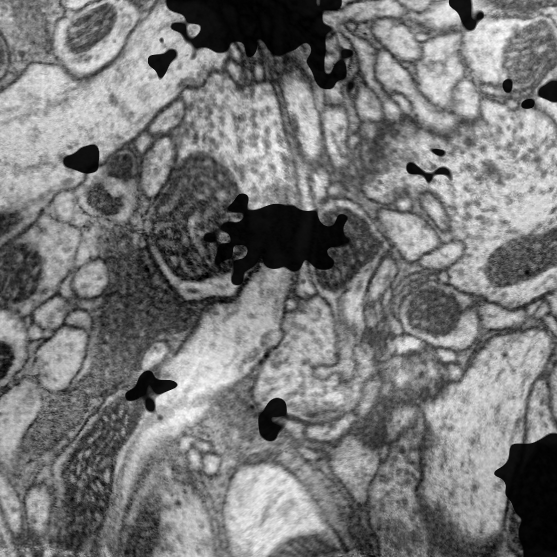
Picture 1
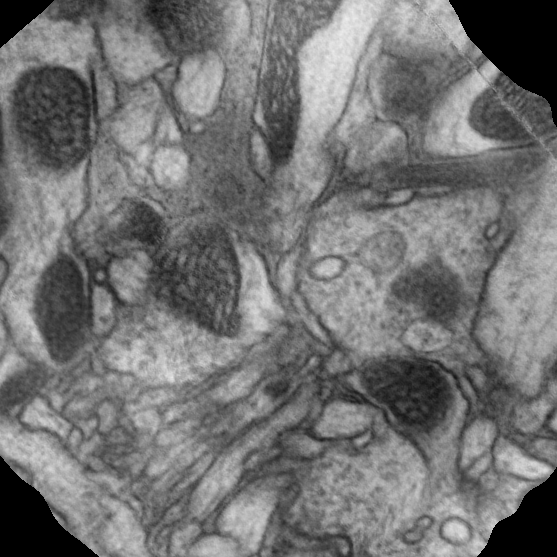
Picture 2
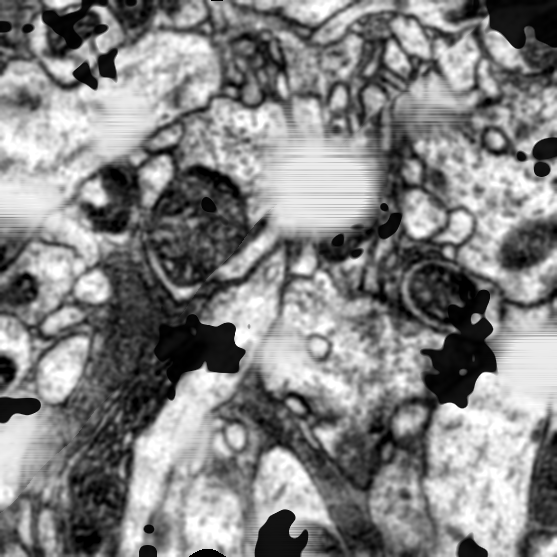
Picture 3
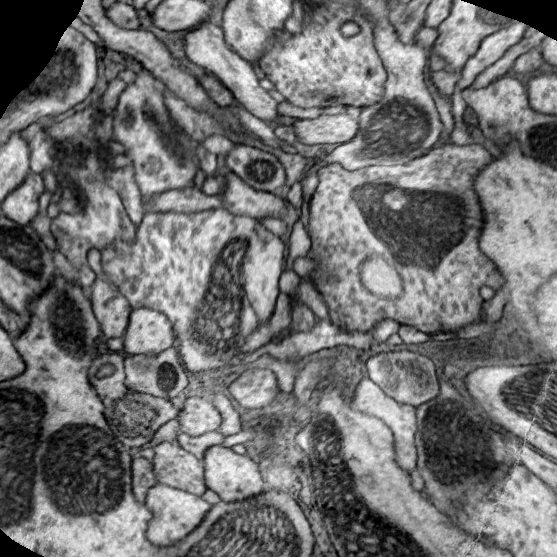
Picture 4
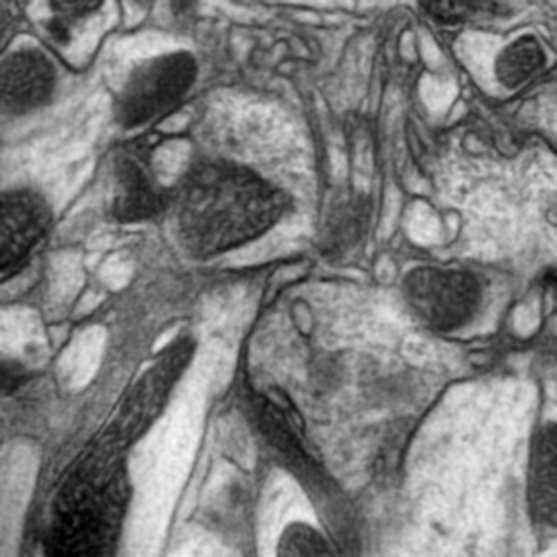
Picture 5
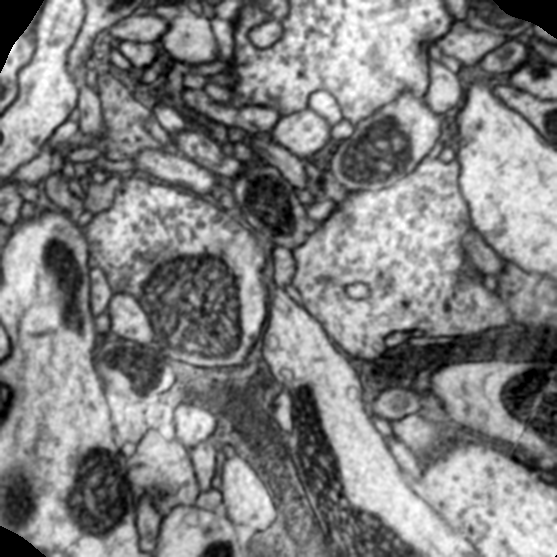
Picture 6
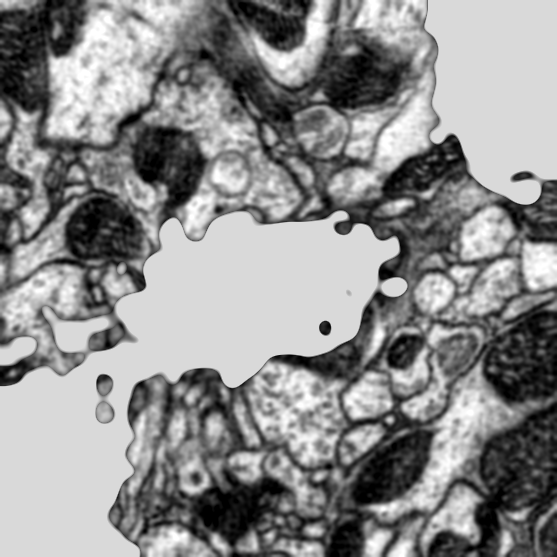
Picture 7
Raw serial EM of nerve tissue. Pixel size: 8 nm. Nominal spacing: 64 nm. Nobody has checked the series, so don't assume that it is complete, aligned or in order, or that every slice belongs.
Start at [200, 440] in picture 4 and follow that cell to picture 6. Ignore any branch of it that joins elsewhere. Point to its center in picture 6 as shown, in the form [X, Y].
[204, 455]

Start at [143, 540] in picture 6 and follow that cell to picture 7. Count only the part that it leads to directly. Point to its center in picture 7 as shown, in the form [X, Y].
[520, 305]

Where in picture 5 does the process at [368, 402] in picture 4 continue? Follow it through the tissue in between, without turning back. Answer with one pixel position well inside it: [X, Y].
[213, 442]

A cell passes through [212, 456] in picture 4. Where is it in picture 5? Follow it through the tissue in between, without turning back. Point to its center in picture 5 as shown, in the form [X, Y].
[77, 366]

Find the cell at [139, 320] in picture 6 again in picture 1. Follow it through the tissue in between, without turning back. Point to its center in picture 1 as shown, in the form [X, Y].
[156, 167]

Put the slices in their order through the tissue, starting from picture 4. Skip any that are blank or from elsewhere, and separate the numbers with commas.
4, 7, 2, 5, 6, 3, 1

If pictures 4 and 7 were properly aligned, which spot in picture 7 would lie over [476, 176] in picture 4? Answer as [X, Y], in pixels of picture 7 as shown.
[97, 142]

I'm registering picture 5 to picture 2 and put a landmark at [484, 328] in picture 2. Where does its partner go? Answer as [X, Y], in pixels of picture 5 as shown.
[452, 397]

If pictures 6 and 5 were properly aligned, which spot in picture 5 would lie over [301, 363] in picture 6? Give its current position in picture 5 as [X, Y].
[211, 324]

